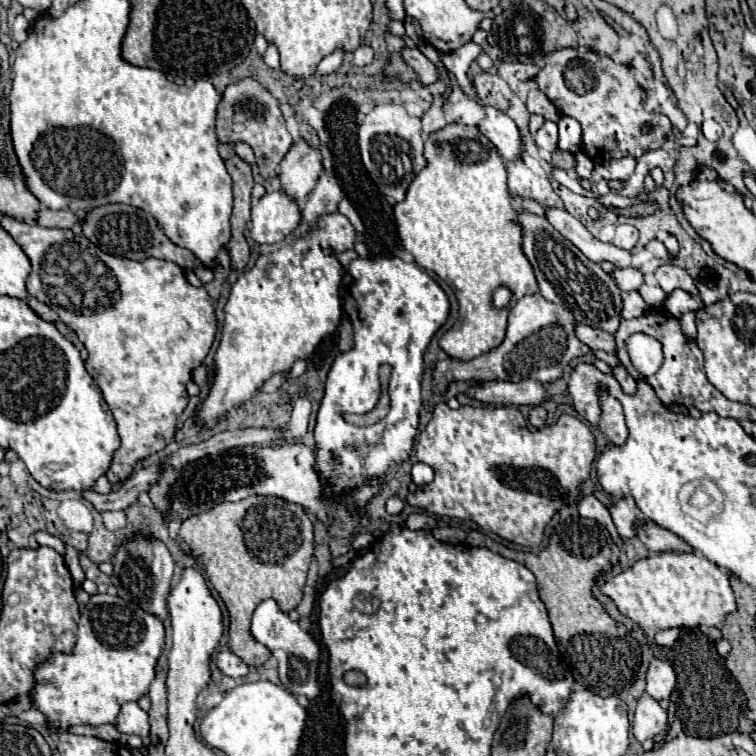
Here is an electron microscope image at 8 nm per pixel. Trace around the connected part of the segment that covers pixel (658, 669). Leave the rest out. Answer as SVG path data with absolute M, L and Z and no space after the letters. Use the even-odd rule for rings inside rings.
M654 659L646 675L646 693L656 701L669 699L676 685L676 673L666 659Z

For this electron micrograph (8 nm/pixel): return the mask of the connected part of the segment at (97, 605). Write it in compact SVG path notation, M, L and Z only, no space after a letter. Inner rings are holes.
M94 595L90 597L84 615L78 621L78 641L72 653L54 653L46 663L42 663L34 675L36 685L32 699L36 709L48 717L48 725L66 729L70 725L106 725L116 723L116 715L122 703L138 701L142 695L148 695L148 687L156 677L158 659L164 651L166 627L160 617L146 613L136 603L126 601L118 595Z

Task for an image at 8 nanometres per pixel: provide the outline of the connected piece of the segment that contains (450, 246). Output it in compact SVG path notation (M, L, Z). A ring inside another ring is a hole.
M450 123L430 133L428 141L424 143L424 157L428 165L414 177L406 193L406 199L394 207L398 235L406 251L414 255L420 267L432 269L440 279L452 285L460 303L460 319L440 339L440 347L446 351L446 355L454 359L470 361L500 345L506 333L510 307L520 297L528 293L536 293L538 283L536 277L532 277L532 265L522 251L522 227L518 225L518 213L512 209L512 195L506 183L508 173L492 141L488 141L478 127ZM500 285L508 285L514 297L510 299L508 307L496 309L492 305L492 293Z

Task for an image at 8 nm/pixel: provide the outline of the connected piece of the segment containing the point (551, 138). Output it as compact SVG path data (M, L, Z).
M546 121L542 125L542 129L534 135L534 141L540 149L546 149L546 151L554 151L558 147L558 127L554 121Z

